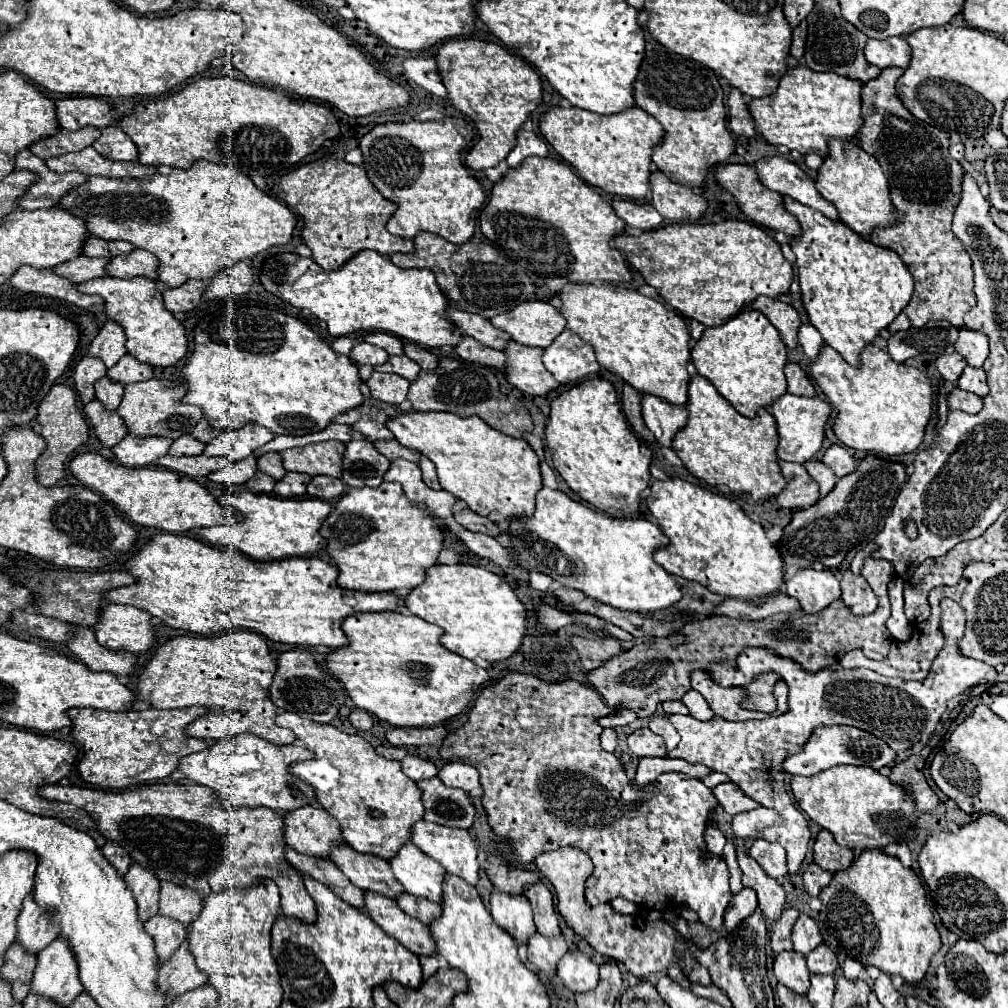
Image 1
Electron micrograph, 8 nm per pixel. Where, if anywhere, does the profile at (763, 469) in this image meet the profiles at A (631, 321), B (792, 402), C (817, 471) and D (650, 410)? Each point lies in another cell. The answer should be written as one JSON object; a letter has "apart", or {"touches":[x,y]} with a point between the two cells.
{"A":{"touches":[687,390]},"B":{"touches":[776,433]},"C":"apart","D":{"touches":[682,426]}}

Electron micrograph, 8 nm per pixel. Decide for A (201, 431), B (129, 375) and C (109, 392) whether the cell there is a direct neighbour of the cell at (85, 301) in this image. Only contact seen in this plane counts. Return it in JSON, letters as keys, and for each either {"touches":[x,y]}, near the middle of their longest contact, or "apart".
{"A":"apart","B":"apart","C":"apart"}

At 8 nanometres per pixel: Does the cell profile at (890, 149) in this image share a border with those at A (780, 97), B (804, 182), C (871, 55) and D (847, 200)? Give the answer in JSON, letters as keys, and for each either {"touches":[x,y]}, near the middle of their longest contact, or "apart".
{"A":{"touches":[860,112]},"B":"apart","C":{"touches":[893,65]},"D":{"touches":[887,182]}}

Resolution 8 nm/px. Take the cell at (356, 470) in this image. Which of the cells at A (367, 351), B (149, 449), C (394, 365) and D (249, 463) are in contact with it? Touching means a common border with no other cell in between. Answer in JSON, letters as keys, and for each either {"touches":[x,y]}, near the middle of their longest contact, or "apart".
{"A":"apart","B":"apart","C":"apart","D":"apart"}

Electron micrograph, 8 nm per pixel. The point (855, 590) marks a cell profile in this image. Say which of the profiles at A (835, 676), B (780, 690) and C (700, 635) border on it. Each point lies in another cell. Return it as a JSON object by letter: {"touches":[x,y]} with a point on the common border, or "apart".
{"A":"apart","B":"apart","C":{"touches":[872,591]}}

